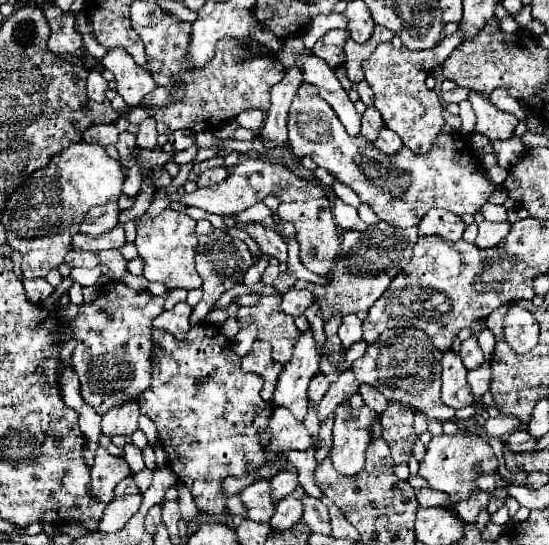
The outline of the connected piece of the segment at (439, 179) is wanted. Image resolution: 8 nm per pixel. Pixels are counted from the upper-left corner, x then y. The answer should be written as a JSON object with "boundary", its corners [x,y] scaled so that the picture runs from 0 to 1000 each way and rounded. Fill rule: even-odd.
{"boundary":[[[559,150],[543,163],[530,191],[525,262],[539,288],[568,288],[576,303],[641,343],[659,372],[674,376],[692,402],[718,417],[754,417],[791,380],[816,383],[831,394],[863,394],[903,350],[903,339],[885,325],[885,314],[863,288],[863,273],[842,248],[801,244],[776,284],[758,284],[736,270],[729,284],[707,292],[707,284],[692,284],[663,251],[641,255],[612,218],[605,196]]]}

